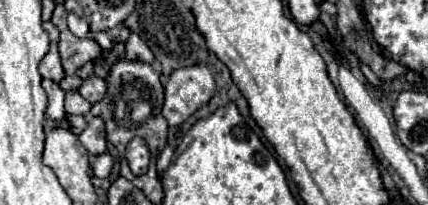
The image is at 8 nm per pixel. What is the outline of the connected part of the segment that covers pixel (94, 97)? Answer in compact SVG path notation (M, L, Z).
M91 75L91 77L87 77L81 83L79 93L81 93L81 97L85 97L93 105L93 103L97 103L103 97L103 93L105 93L105 81L99 79L99 77L95 77L95 75Z

